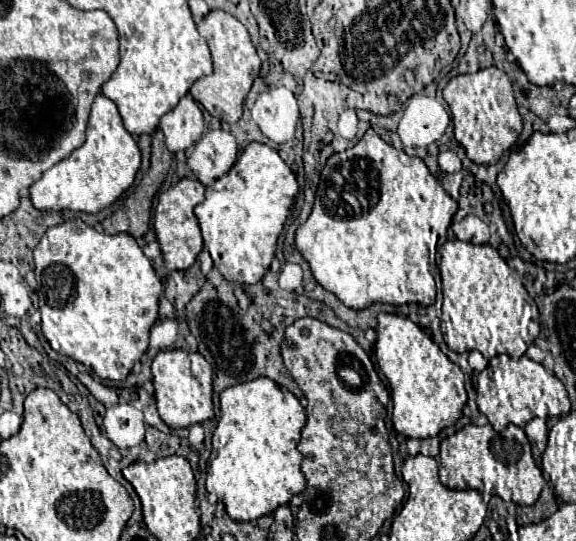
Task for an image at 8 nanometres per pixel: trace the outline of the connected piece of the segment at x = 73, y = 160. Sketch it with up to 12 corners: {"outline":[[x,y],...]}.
{"outline":[[92,103],[84,145],[32,183],[40,211],[98,213],[134,183],[140,149]]}

